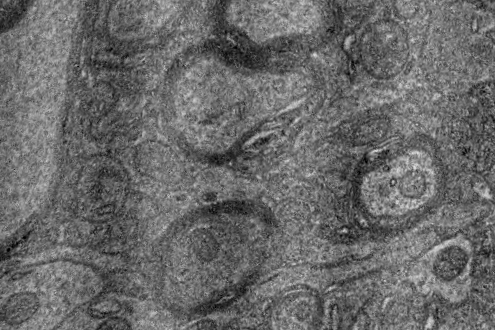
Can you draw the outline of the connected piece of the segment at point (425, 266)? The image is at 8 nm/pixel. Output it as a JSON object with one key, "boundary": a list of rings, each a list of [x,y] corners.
{"boundary":[[[459,232],[452,237],[444,239],[428,249],[404,269],[404,281],[409,282],[416,295],[424,296],[427,303],[443,295],[450,295],[450,306],[461,305],[469,300],[473,283],[473,264],[475,246],[466,236]]]}

